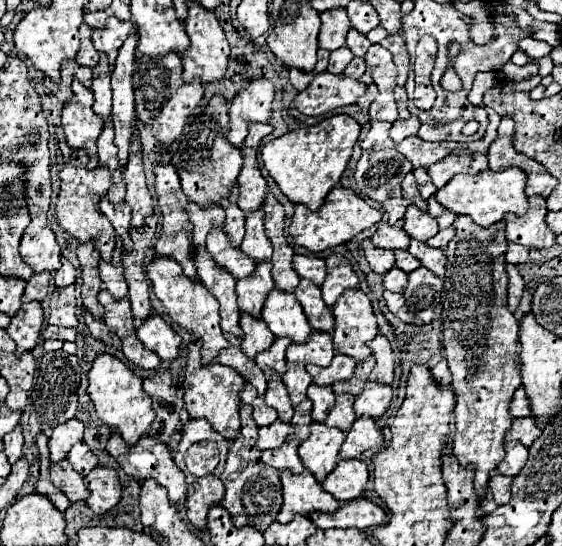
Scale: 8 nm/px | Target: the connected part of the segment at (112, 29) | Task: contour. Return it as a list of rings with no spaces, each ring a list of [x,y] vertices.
[[[109,17],[105,29],[93,31],[93,45],[99,53],[105,53],[109,57],[109,67],[113,69],[113,61],[117,59],[117,51],[123,45],[123,41],[135,33],[135,23],[131,21],[119,21],[115,17]]]

